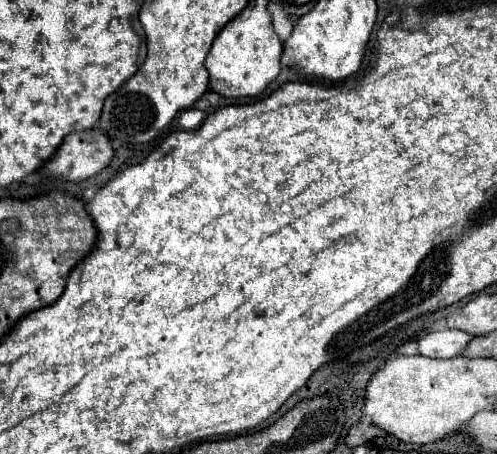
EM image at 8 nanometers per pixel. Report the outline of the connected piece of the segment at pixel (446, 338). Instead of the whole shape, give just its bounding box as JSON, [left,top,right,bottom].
[417,329,473,359]

